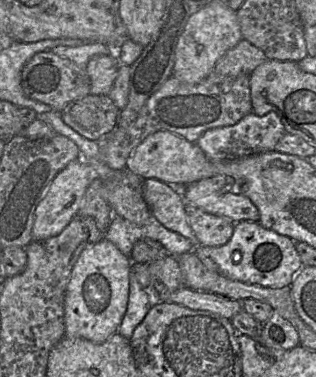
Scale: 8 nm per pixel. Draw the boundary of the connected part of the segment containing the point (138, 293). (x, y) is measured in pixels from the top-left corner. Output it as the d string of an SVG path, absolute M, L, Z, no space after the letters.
M130 271L129 299L118 332L123 337L131 339L134 330L143 321L151 307L151 299L147 289L144 289L139 284L134 274Z

